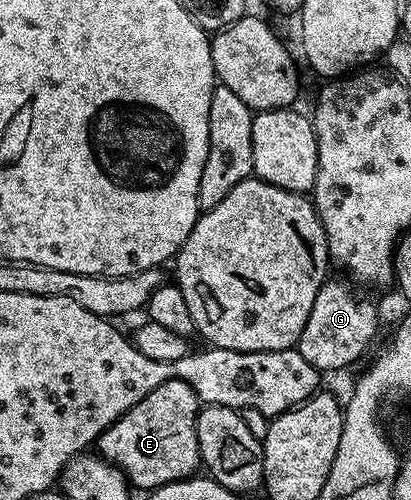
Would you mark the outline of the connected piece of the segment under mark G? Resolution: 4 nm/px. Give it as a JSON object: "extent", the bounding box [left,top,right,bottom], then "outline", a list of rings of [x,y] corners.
{"extent":[295,279,380,374],"outline":[[[325,279],[318,290],[318,298],[314,298],[314,306],[310,309],[310,318],[306,318],[306,326],[295,347],[302,358],[306,358],[306,362],[310,362],[310,366],[317,368],[321,374],[350,367],[371,346],[376,336],[376,327],[380,324],[375,306],[355,296],[352,293],[353,285],[347,279],[332,279]]]}

